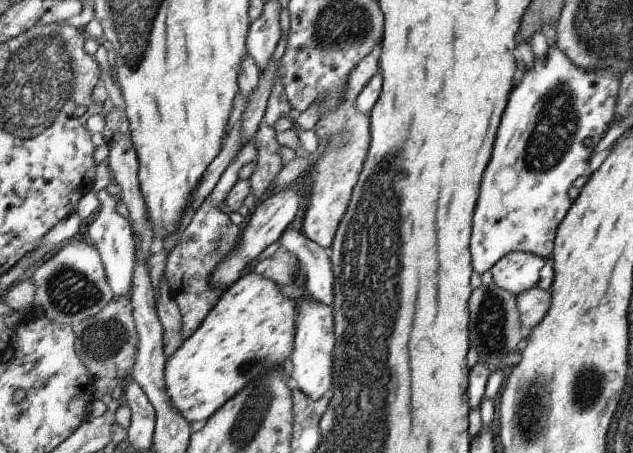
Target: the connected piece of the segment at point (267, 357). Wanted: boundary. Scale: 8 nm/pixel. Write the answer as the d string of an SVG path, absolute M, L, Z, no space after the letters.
M255 272L239 277L222 292L200 327L167 357L165 392L174 410L188 423L208 421L255 378L277 369L291 374L299 302L283 297L280 288Z

